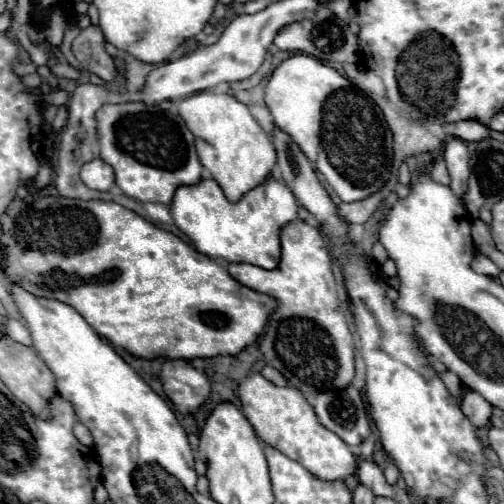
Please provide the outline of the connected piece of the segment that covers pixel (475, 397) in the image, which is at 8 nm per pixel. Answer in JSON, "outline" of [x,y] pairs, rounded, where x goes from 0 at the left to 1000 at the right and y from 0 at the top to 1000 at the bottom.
{"outline":[[[929,776],[921,784],[921,792],[913,800],[913,812],[944,851],[964,847],[968,835],[972,835],[972,823],[976,823],[976,804],[944,776]]]}

